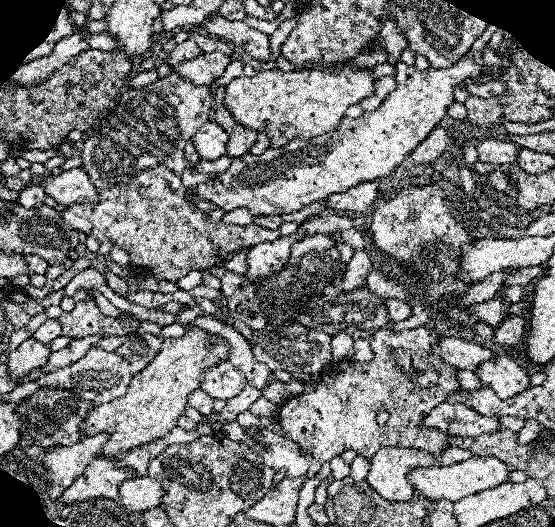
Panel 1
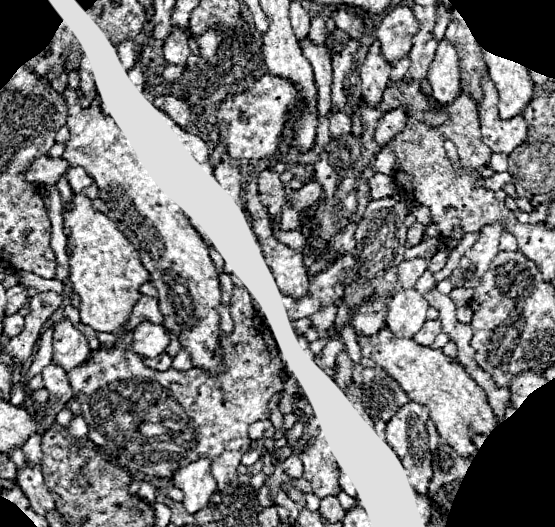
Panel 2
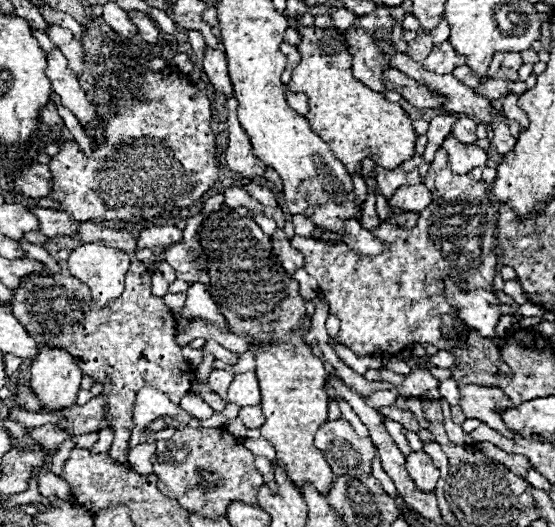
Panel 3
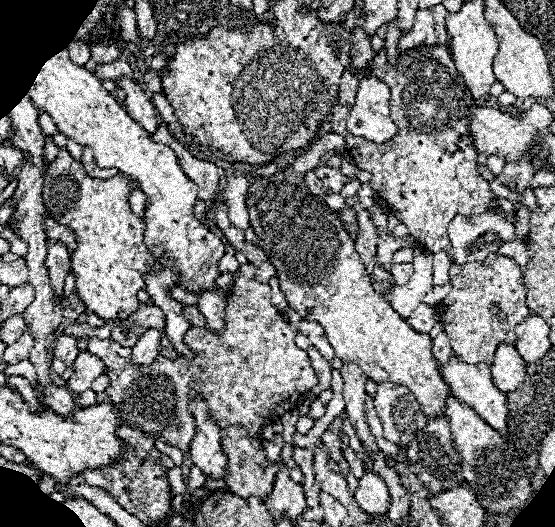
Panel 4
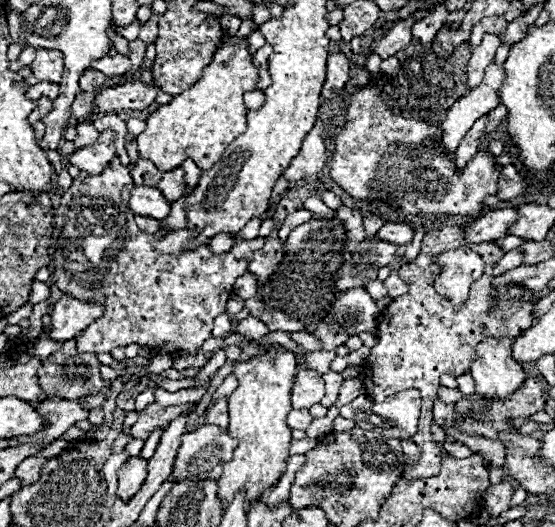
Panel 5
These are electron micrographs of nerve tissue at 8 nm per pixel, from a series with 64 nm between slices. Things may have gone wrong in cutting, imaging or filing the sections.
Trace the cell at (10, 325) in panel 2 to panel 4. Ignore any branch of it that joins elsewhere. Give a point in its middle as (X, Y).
(13, 326)

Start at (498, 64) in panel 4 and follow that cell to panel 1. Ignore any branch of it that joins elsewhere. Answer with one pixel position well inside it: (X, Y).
(473, 512)

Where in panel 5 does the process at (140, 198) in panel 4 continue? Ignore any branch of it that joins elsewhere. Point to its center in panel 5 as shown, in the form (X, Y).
(254, 99)

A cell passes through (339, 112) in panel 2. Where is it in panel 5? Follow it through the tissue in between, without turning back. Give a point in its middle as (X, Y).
(396, 233)

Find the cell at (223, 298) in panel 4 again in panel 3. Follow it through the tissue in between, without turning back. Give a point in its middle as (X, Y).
(356, 238)

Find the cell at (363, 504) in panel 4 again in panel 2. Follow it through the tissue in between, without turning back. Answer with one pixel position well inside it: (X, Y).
(362, 526)

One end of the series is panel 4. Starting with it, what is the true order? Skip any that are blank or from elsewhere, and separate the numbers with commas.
4, 3, 5, 1, 2

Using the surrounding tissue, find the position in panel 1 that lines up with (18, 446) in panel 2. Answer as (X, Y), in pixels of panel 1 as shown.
(119, 26)

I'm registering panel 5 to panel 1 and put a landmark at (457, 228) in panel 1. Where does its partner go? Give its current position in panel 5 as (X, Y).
(403, 130)

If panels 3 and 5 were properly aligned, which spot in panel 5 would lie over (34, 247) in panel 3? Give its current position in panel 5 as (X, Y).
(520, 247)

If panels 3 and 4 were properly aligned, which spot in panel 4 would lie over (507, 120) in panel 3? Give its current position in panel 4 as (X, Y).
(35, 385)

